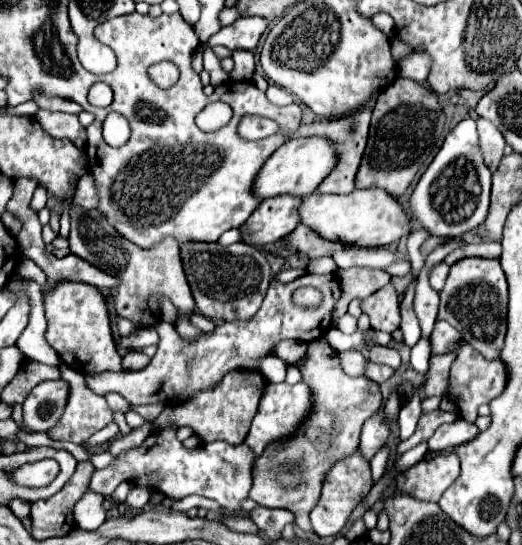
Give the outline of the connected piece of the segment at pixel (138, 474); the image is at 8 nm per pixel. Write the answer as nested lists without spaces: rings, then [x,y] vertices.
[[[175,428],[155,432],[149,436],[149,440],[145,440],[145,444],[141,444],[141,448],[127,454],[119,454],[119,460],[113,466],[105,470],[95,470],[91,480],[91,490],[101,492],[103,496],[111,496],[121,482],[135,482],[141,486],[153,486],[165,496],[171,496],[175,500],[197,494],[219,502],[221,508],[233,512],[241,510],[239,502],[245,500],[249,494],[251,470],[257,456],[253,456],[249,448],[245,448],[245,444],[233,446],[225,442],[201,444],[195,450],[187,450],[177,440],[175,432],[177,432]]]

